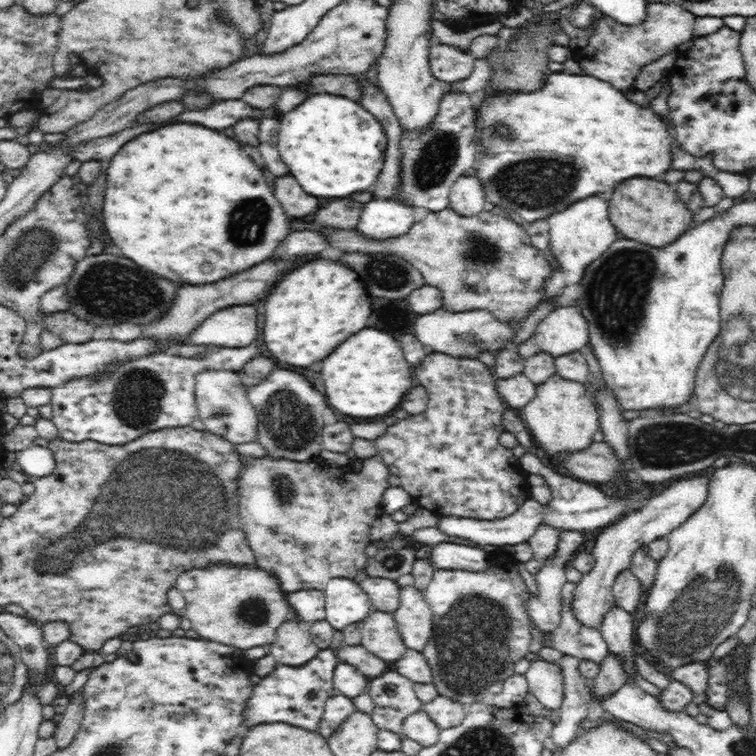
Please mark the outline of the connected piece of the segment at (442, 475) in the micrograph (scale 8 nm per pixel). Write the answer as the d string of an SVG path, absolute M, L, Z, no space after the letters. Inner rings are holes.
M429 352L419 365L414 366L414 374L428 393L426 410L398 420L374 440L378 456L390 473L400 479L400 484L413 501L436 516L477 517L480 520L512 516L526 500L532 498L532 494L528 487L528 475L519 458L512 453L512 449L498 441L505 431L502 416L506 404L497 391L498 378L493 369L479 359L454 358Z

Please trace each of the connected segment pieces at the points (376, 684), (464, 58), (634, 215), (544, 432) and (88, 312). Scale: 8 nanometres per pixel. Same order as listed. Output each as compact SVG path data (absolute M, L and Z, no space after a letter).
M387 671L369 679L367 692L374 701L371 717L379 729L402 734L406 715L423 708L414 683L396 671Z
M442 43L431 46L429 53L432 73L445 84L468 78L477 60L470 51L467 54L466 51Z
M632 178L614 190L610 198L610 222L614 222L616 230L624 234L624 238L662 248L692 226L692 211L684 206L678 192L670 184L650 178Z
M558 374L537 385L535 397L523 406L522 418L526 428L539 448L548 456L572 454L586 450L593 443L592 438L599 430L599 416L596 405L586 392L586 383L572 382Z
M100 253L82 258L76 263L74 273L66 282L70 299L68 311L78 318L97 326L118 324L130 321L141 327L162 316L172 304L174 290L170 280L164 280L142 266L136 266L128 258L120 258L111 253Z

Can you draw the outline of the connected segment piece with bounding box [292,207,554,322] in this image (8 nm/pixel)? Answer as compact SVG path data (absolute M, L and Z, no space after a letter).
M448 207L437 213L428 213L420 222L414 222L412 228L400 237L390 237L388 240L370 240L370 237L359 236L354 229L336 229L316 225L309 219L300 221L294 219L292 230L313 230L324 234L334 248L342 252L359 252L360 254L388 254L398 256L414 265L422 274L428 285L442 293L442 308L451 313L465 313L476 309L486 309L499 320L510 318L514 314L514 322L522 320L530 314L530 310L538 304L540 286L550 280L552 267L544 257L544 253L532 245L528 232L518 223L504 214L494 214L482 211L468 216L460 215L458 211Z

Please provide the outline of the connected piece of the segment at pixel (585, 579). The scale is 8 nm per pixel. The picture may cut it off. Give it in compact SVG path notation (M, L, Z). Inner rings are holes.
M697 475L676 480L662 494L651 496L640 511L628 513L614 524L602 528L591 552L595 559L594 566L580 577L571 600L574 617L580 625L601 629L605 615L613 608L612 606L615 606L615 598L611 592L616 576L622 570L629 568L634 554L640 548L654 542L654 540L667 538L675 528L682 526L695 511L698 511L706 503L707 486L710 479L711 475Z

